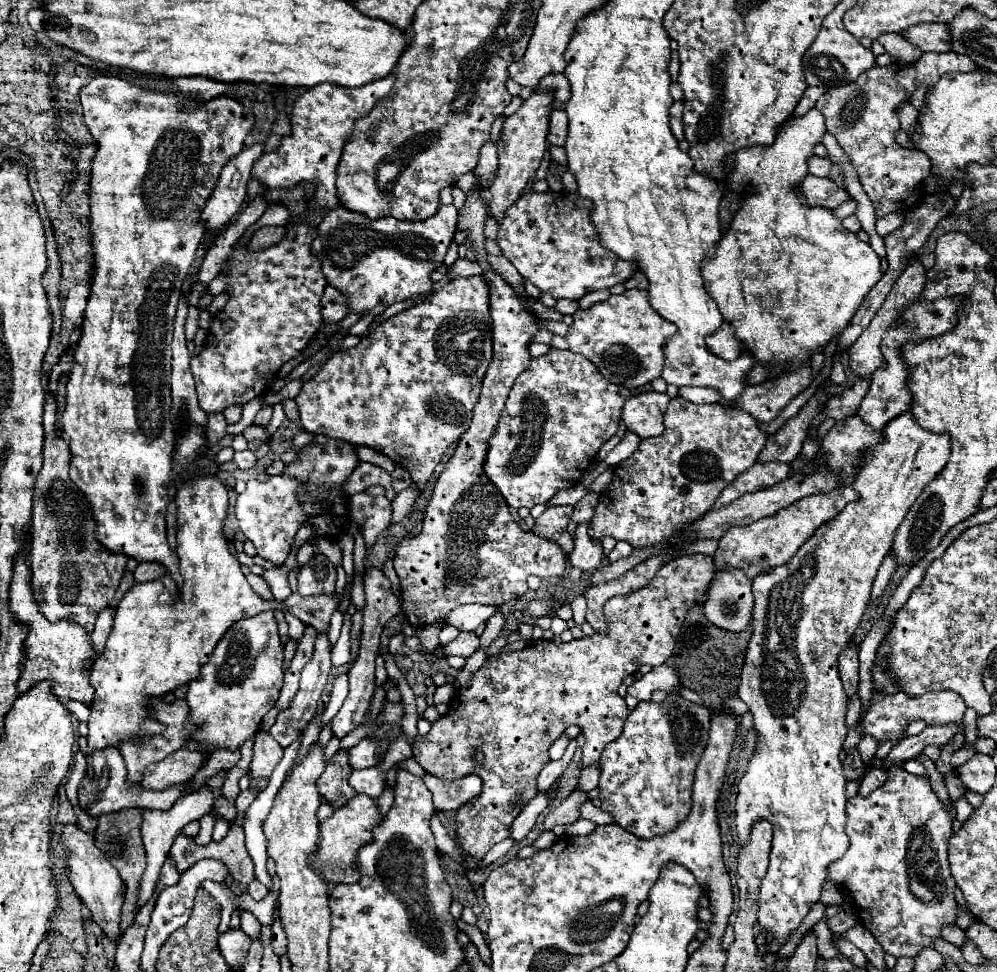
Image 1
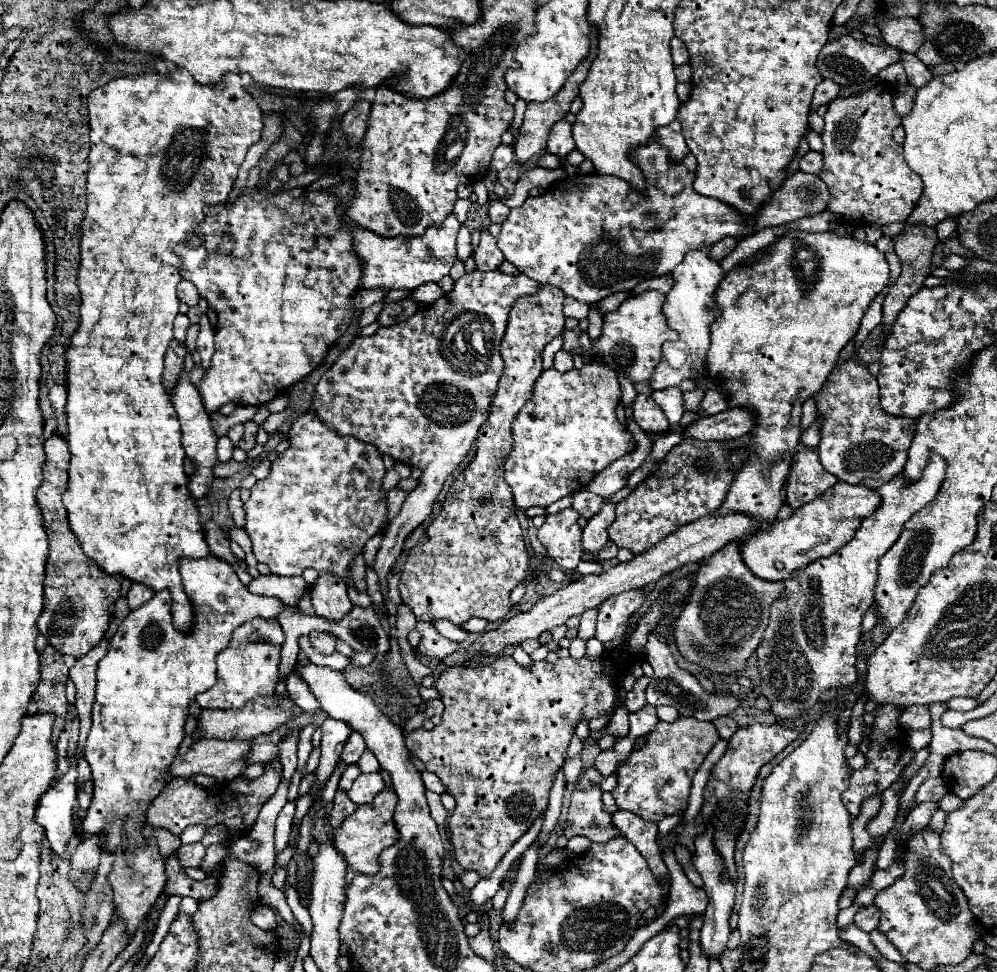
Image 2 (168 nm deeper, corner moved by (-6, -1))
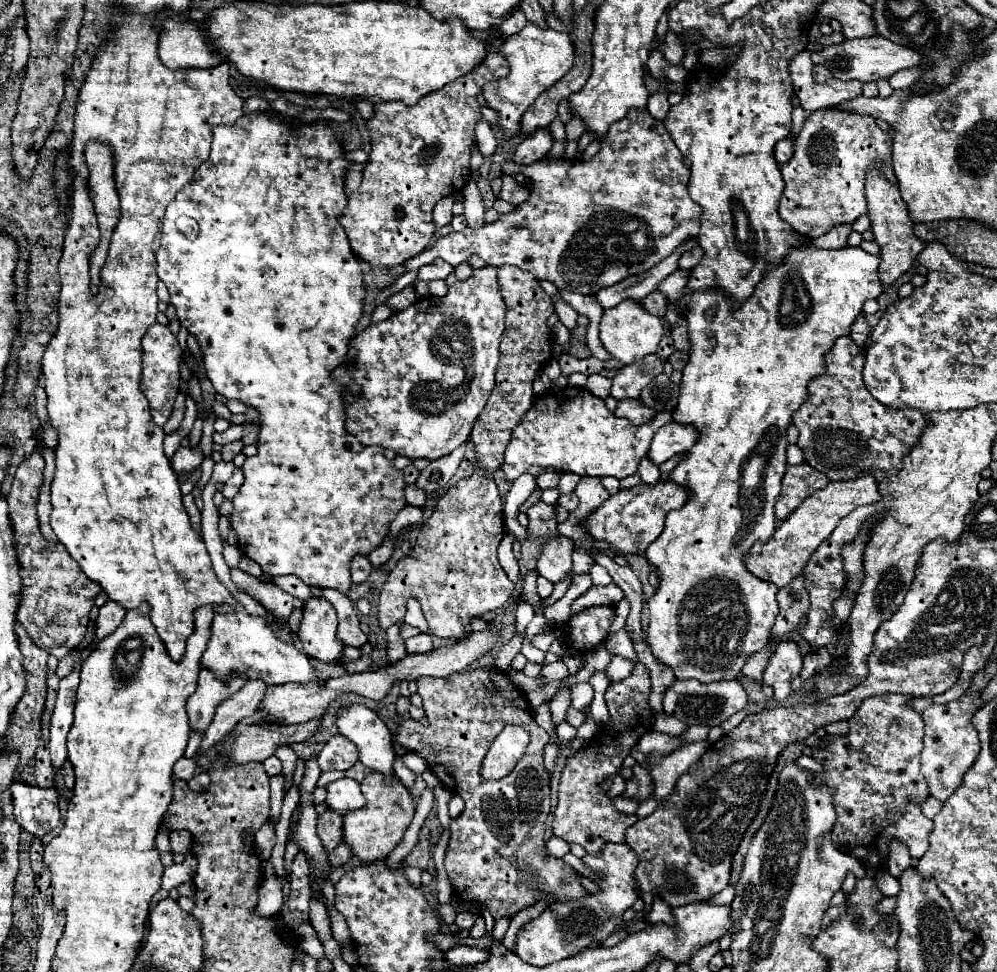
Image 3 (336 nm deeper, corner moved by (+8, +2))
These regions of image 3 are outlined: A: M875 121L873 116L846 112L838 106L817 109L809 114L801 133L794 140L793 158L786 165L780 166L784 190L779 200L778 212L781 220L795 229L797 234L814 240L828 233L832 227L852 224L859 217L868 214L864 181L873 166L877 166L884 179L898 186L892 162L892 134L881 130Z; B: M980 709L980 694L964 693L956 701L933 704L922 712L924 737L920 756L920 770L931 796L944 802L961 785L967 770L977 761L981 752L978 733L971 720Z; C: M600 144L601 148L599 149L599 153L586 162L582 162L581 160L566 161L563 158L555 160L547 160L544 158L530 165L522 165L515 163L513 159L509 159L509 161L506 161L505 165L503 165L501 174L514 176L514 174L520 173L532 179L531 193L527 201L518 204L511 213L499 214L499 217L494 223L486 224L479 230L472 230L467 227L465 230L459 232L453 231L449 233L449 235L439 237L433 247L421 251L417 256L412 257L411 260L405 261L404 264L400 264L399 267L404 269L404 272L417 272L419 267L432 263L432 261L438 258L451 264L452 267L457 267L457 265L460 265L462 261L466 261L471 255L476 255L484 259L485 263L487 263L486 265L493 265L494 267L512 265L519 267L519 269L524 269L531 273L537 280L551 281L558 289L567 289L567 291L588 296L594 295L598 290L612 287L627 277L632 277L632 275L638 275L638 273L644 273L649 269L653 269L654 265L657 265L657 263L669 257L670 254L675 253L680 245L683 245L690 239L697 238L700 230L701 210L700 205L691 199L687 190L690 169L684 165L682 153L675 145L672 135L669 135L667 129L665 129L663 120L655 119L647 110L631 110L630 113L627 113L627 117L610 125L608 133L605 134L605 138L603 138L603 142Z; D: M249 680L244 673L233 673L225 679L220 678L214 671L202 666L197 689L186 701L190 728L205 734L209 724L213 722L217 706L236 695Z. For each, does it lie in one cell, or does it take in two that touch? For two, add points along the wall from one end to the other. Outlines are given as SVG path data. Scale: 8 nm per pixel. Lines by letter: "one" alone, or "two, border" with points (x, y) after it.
A: one
B: one
C: one
D: one

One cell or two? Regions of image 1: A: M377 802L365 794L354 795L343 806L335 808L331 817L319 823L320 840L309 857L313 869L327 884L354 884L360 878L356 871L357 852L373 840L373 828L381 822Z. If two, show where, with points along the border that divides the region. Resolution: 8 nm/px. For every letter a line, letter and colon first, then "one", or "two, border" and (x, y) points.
A: one

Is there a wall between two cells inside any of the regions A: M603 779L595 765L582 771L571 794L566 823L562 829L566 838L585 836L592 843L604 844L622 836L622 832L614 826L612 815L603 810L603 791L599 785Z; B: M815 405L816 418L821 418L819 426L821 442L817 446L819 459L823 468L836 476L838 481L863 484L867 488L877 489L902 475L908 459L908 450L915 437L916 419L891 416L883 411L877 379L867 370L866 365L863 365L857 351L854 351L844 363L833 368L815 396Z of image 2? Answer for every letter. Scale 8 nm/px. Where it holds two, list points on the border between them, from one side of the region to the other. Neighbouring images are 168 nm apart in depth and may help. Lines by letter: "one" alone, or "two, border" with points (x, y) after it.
A: one
B: one

